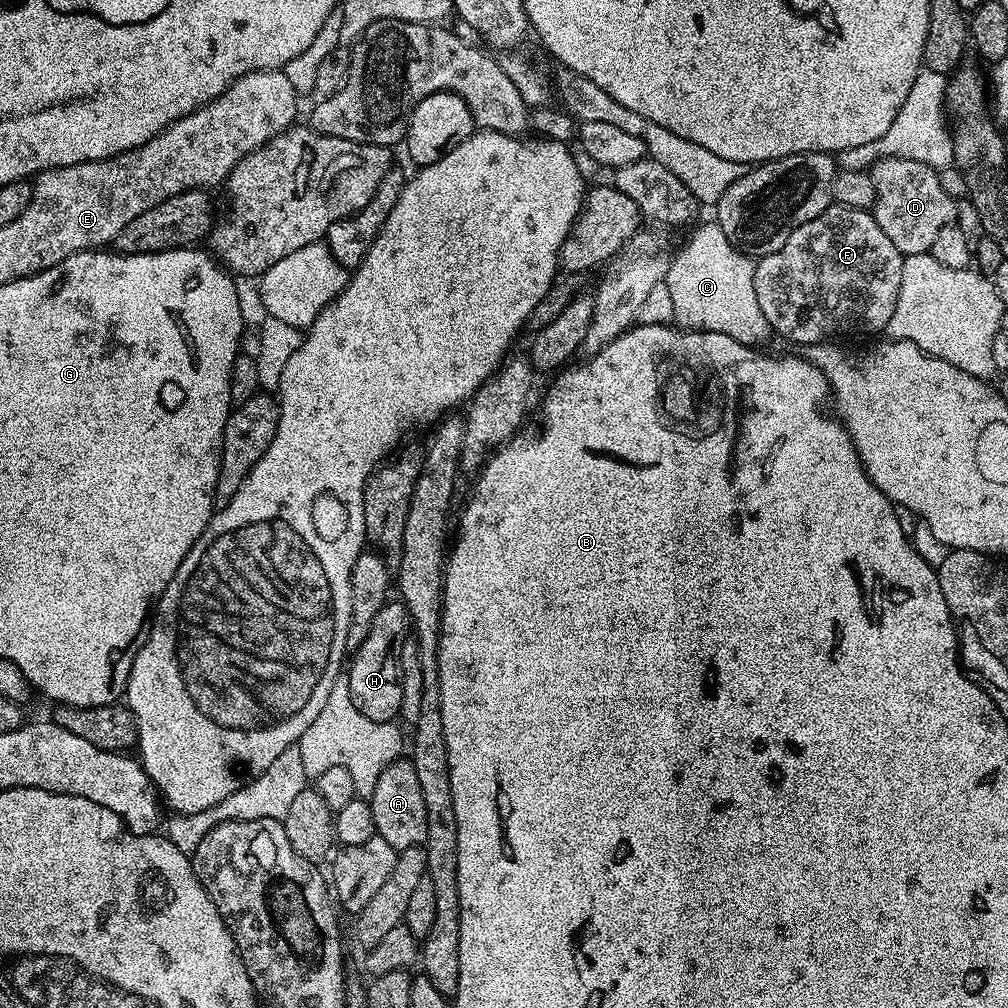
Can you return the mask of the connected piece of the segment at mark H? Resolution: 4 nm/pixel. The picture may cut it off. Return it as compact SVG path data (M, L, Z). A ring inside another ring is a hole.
M398 598L389 599L378 610L370 631L362 638L362 646L351 653L346 668L350 698L366 718L374 722L392 722L400 715L402 706L402 682L400 681L400 655L402 642L409 639L410 625L406 606ZM352 664L352 665L351 665Z

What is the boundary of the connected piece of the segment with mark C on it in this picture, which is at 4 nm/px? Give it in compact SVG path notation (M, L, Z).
M709 222L694 229L692 237L681 246L677 256L671 257L668 265L666 281L674 301L675 323L685 330L730 334L730 338L743 344L764 346L760 344L767 342L773 330L766 322L766 314L762 314L762 306L758 306L758 294L754 294L755 269L753 257L745 256L736 245L731 244L726 234L722 234L719 224Z

